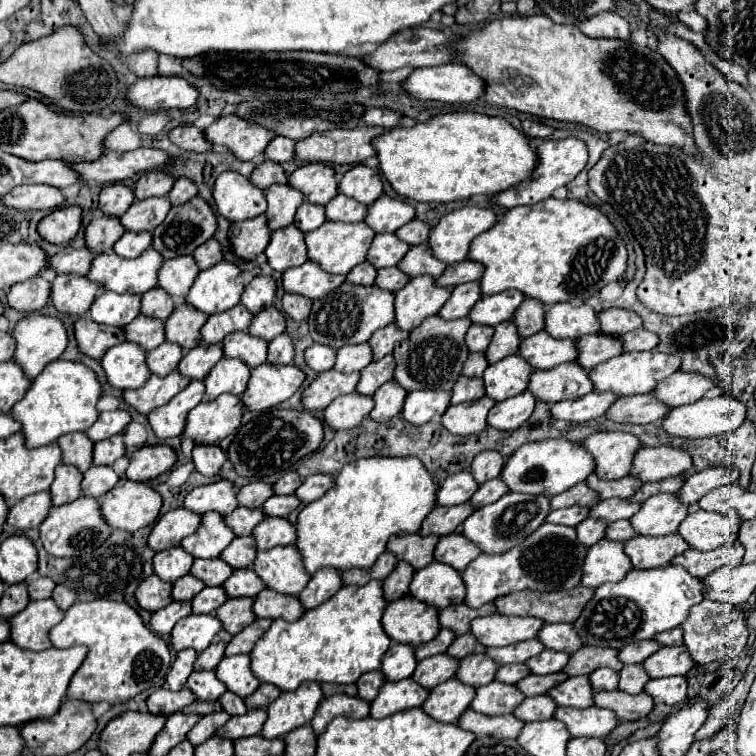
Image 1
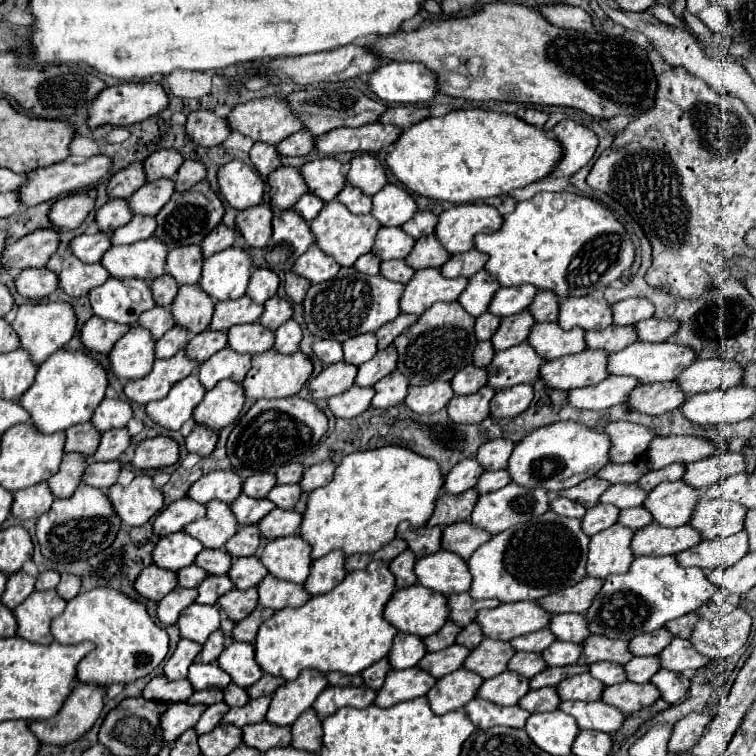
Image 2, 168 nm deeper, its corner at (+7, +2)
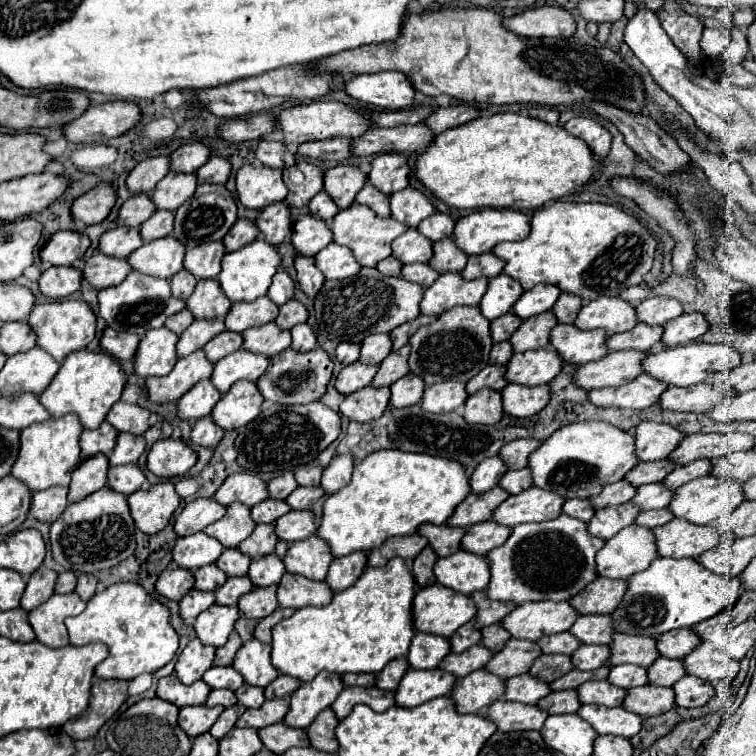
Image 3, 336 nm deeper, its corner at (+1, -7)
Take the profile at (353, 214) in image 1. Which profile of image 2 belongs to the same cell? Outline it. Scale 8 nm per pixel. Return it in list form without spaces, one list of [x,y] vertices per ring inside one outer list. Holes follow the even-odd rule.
[[[346,185],[346,187],[338,193],[336,201],[340,201],[342,205],[346,205],[348,209],[352,209],[352,213],[356,213],[356,215],[370,213],[370,209],[372,209],[372,199],[366,197],[360,189],[350,187],[350,185]]]

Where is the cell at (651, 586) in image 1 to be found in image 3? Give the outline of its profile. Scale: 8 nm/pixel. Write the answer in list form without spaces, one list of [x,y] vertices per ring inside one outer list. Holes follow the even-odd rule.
[[[656,558],[646,570],[630,578],[630,588],[624,594],[622,604],[616,608],[614,624],[616,632],[660,636],[674,628],[690,628],[704,622],[724,608],[732,606],[740,596],[740,580],[730,576],[718,576],[694,558]]]

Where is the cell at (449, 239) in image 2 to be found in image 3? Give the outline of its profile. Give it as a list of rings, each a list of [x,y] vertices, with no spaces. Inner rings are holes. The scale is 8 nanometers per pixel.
[[[484,208],[464,216],[456,228],[454,238],[466,254],[490,252],[498,242],[524,240],[530,234],[530,218],[518,210]]]

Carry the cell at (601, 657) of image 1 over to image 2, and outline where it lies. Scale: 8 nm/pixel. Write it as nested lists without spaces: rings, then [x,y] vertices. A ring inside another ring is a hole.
[[[590,635],[582,643],[582,655],[578,659],[578,665],[592,665],[596,661],[610,661],[610,663],[628,663],[632,659],[628,651],[628,641],[620,639],[608,639],[602,635]]]

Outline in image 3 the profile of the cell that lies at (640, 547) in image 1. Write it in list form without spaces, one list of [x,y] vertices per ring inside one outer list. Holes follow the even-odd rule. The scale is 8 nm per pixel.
[[[678,518],[654,528],[654,534],[658,540],[658,556],[670,558],[698,558],[722,540],[714,526],[698,526]]]

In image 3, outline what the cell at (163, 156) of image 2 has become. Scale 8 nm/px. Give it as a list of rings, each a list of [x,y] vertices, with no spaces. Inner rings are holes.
[[[194,142],[194,144],[184,144],[170,156],[170,168],[174,172],[196,172],[206,160],[210,158],[210,148]]]

